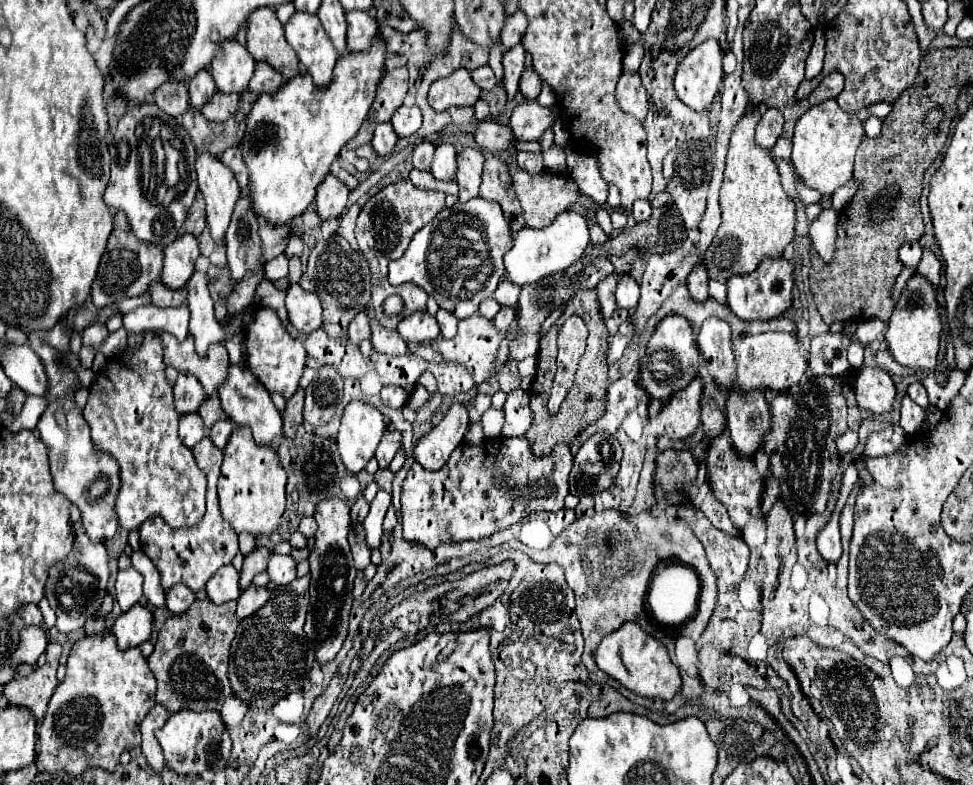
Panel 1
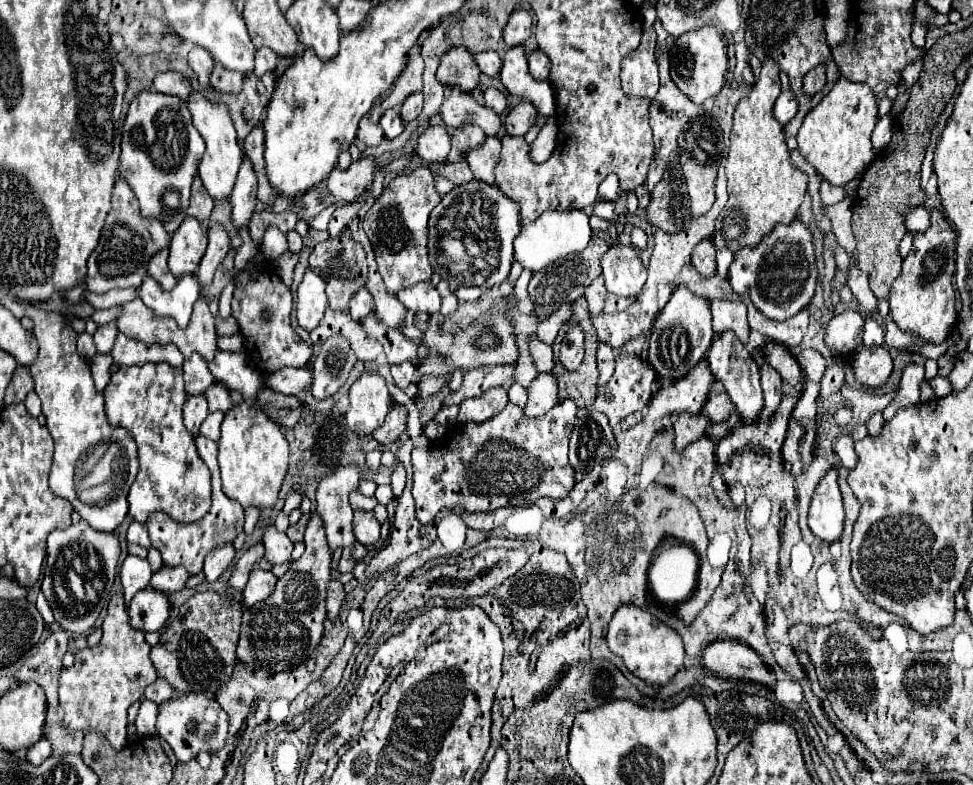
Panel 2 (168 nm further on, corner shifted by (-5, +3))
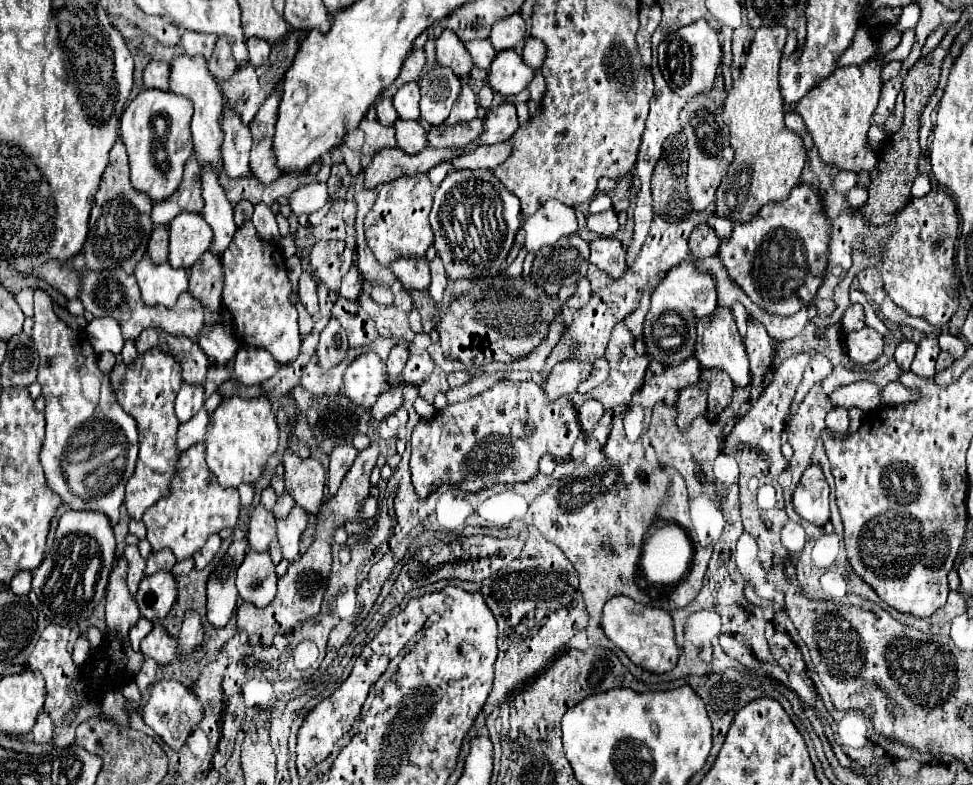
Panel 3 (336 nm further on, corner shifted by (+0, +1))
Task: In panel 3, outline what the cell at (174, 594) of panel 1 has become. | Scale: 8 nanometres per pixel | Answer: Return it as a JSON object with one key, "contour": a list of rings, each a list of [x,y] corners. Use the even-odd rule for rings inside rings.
{"contour":[[[162,548],[162,550],[158,550],[158,552],[152,550],[150,556],[148,556],[148,562],[146,562],[146,570],[144,570],[144,574],[150,576],[150,574],[160,572],[160,570],[172,570],[174,562],[176,562],[176,558],[174,558],[174,554],[172,554],[168,548]]]}

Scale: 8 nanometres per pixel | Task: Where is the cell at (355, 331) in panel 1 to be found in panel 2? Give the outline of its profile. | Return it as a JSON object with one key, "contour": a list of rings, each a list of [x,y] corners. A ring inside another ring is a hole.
{"contour":[[[363,288],[363,290],[359,290],[359,294],[355,294],[355,298],[349,302],[349,314],[351,314],[351,318],[355,318],[355,322],[361,322],[361,320],[365,320],[371,312],[373,312],[373,298],[371,298],[371,294]]]}

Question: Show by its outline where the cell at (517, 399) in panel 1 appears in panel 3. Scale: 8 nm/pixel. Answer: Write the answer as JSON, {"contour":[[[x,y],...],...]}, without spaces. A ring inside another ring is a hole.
{"contour":[[[576,358],[564,360],[552,368],[548,382],[544,384],[544,390],[550,396],[550,400],[556,400],[556,396],[570,396],[576,392],[578,384],[590,376],[590,372],[592,362]]]}

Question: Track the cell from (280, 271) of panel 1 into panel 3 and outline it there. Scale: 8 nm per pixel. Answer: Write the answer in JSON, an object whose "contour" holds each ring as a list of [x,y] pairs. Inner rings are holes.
{"contour":[[[258,202],[254,206],[252,222],[254,222],[258,234],[264,240],[272,240],[272,242],[278,242],[280,240],[280,232],[278,232],[278,224],[276,224],[276,214],[272,212],[272,208],[268,204]]]}

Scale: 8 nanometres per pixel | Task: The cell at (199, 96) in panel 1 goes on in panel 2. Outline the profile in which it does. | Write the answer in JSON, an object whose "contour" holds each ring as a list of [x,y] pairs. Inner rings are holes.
{"contour":[[[193,48],[189,52],[189,64],[191,64],[201,88],[209,88],[209,76],[213,72],[211,54],[207,54],[207,50],[203,50],[203,48]]]}

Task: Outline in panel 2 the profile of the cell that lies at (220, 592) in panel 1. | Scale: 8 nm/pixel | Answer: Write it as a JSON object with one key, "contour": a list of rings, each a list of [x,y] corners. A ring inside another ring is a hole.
{"contour":[[[221,546],[219,550],[213,550],[213,554],[207,554],[205,558],[205,578],[207,582],[217,582],[221,578],[221,574],[231,568],[233,564],[233,558],[235,558],[235,550],[233,546]]]}

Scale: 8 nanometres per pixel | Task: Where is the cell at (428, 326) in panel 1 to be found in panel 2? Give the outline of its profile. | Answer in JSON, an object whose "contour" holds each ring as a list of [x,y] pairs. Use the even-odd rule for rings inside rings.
{"contour":[[[433,284],[411,286],[411,290],[399,290],[397,298],[405,306],[405,310],[425,312],[429,316],[433,312],[439,312],[439,306],[441,306],[441,298],[439,298],[437,290],[433,288]]]}

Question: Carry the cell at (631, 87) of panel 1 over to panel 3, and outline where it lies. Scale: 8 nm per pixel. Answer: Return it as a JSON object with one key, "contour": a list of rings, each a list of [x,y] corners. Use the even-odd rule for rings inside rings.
{"contour":[[[654,2],[652,6],[644,6],[644,4],[640,6],[640,28],[636,34],[636,42],[638,42],[638,48],[642,52],[644,64],[650,64],[650,60],[652,60],[650,38],[660,24],[660,16],[662,16],[662,8],[658,2]]]}

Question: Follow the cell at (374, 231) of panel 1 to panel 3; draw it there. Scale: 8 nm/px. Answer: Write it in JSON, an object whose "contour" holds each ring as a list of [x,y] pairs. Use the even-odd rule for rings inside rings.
{"contour":[[[426,174],[422,176],[400,176],[394,182],[382,184],[378,188],[376,202],[366,214],[366,240],[372,252],[378,256],[380,264],[390,264],[398,256],[422,256],[434,242],[434,234],[428,222],[432,208],[432,184]]]}

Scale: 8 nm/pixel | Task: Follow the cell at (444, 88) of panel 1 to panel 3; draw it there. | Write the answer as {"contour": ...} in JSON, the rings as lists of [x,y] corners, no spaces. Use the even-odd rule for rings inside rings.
{"contour":[[[444,30],[436,40],[436,60],[440,66],[448,66],[456,76],[464,76],[474,66],[470,54],[464,48],[464,42],[452,32]]]}

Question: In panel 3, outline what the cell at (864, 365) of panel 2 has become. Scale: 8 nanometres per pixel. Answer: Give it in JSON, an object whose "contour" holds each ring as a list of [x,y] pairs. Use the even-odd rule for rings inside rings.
{"contour":[[[864,326],[862,330],[854,330],[846,334],[848,356],[856,364],[870,364],[882,354],[882,334],[874,328]]]}

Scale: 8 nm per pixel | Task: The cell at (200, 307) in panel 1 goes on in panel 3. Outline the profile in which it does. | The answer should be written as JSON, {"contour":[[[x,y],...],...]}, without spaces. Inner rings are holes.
{"contour":[[[208,166],[202,170],[202,198],[204,198],[202,216],[214,230],[212,252],[218,256],[228,248],[238,226],[232,216],[232,204],[228,202],[226,192],[218,180],[218,172]]]}

